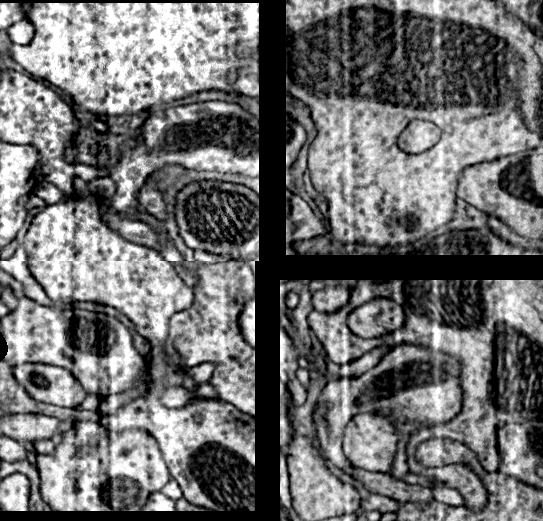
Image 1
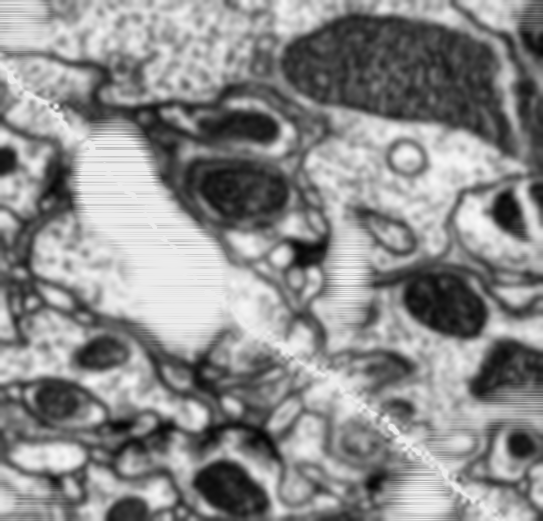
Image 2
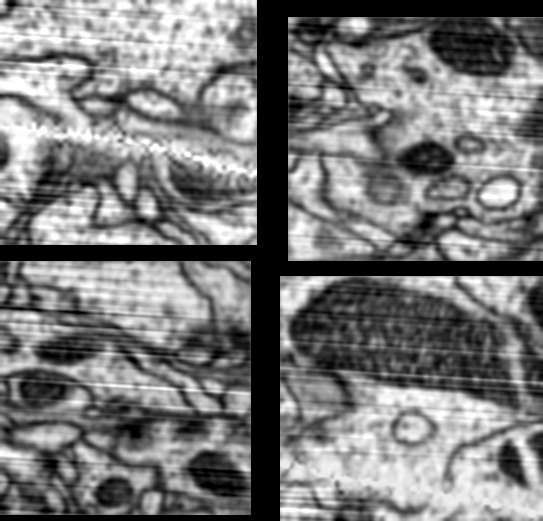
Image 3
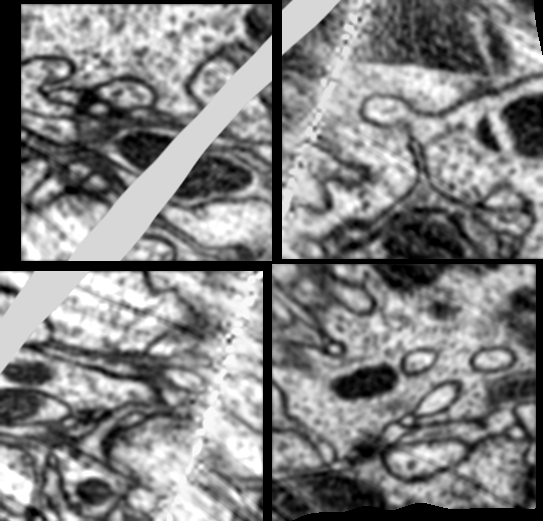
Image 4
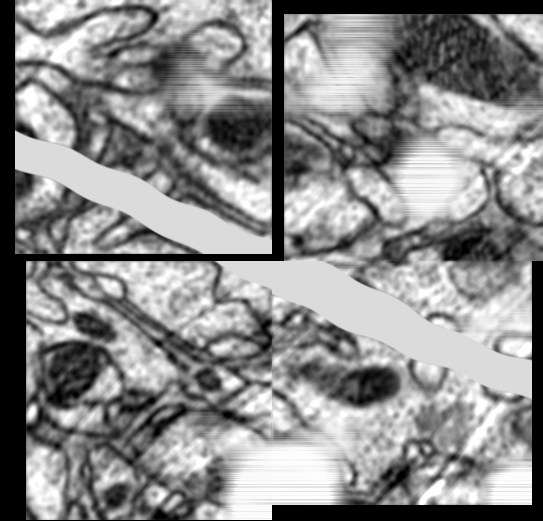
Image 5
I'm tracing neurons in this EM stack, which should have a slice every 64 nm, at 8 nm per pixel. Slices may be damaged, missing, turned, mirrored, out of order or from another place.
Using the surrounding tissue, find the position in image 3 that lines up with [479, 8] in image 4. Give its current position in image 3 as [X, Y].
[517, 339]

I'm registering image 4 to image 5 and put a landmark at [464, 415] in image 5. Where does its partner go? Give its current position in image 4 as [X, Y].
[451, 389]

